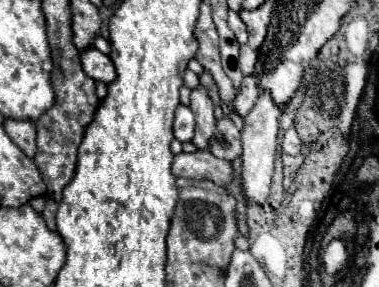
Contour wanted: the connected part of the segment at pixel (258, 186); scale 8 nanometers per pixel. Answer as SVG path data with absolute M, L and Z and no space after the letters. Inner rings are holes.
M261 93L255 107L249 111L249 115L243 121L241 129L241 193L247 203L263 205L269 195L269 185L273 177L273 165L275 165L275 149L277 149L277 131L279 131L279 115L283 113L283 107L277 107L269 93Z

